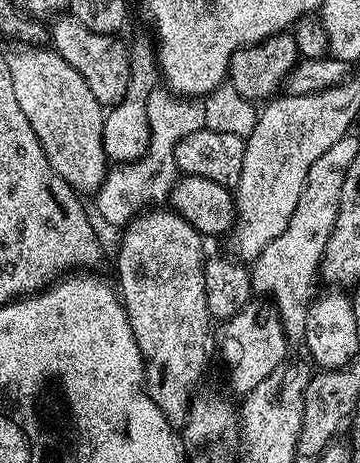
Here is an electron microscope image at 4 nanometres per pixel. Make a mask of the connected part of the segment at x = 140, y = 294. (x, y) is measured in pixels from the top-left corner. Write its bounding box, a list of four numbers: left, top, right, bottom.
[116,207,212,427]

